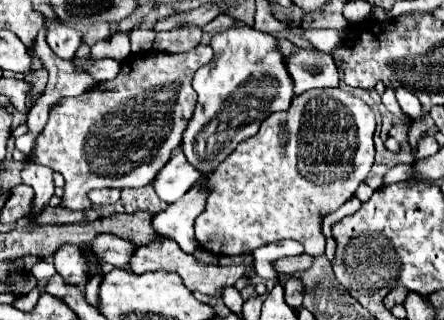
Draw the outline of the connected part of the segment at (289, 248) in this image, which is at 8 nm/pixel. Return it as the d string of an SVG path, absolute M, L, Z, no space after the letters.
M293 240L261 246L261 248L257 248L253 252L255 274L265 278L265 280L277 282L279 280L279 272L275 268L275 262L279 258L287 258L287 256L296 256L297 254L303 254L303 246L299 246L299 242L293 242Z

